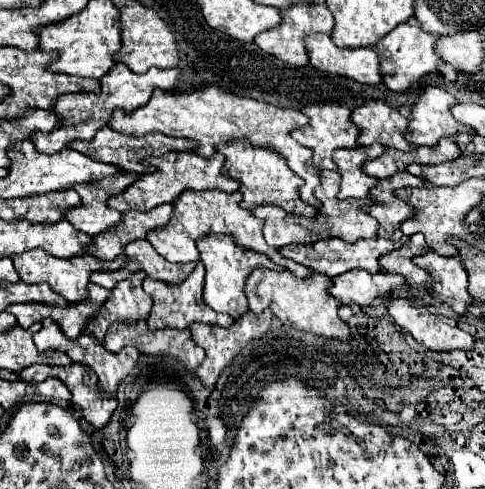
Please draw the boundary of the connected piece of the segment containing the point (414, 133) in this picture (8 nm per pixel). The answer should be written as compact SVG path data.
M425 87L419 99L413 105L413 117L407 125L407 141L411 145L437 145L443 137L453 137L455 133L467 133L469 127L457 123L449 111L457 99L439 89L439 87Z

